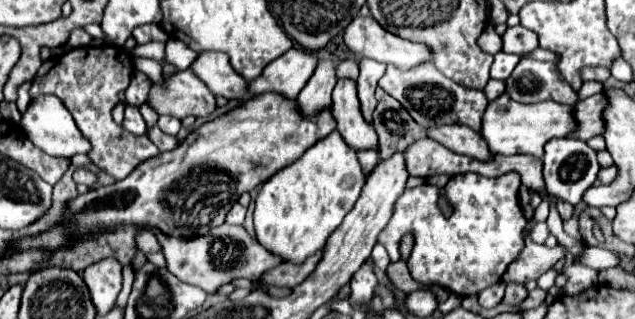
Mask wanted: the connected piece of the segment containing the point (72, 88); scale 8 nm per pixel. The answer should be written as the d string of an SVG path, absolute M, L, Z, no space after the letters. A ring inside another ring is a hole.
M87 46L67 50L57 60L51 58L41 64L39 72L33 78L31 96L37 94L55 94L59 96L81 134L91 142L91 162L115 176L115 180L123 180L137 164L143 160L157 156L159 148L147 136L133 136L123 130L113 116L111 110L119 102L119 92L129 86L129 78L133 74L133 60L129 52L117 46Z

